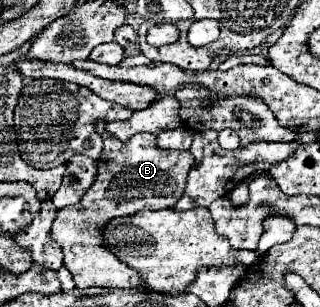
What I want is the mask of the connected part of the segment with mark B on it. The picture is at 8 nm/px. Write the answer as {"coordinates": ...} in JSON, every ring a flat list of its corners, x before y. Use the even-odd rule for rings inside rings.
{"coordinates":[[99,121,95,129,105,141,105,149,97,159,97,179,77,205,57,211,49,237,61,245,63,265,71,271,77,289,143,287,143,279,139,277,139,273,135,273,125,263,119,263,119,259,111,251,99,245,99,229,111,217,133,215,143,209,171,209,183,195,185,181,195,159,189,151,161,151,155,135,135,135,135,139,131,139,129,143,119,143,105,133,105,121]]}

